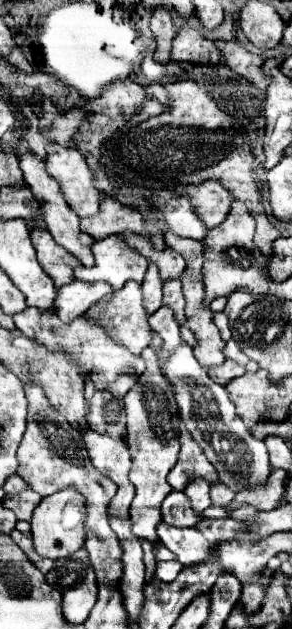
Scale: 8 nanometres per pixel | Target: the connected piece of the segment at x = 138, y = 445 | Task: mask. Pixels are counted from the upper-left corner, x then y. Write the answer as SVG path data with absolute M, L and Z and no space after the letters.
M151 369L139 377L139 383L123 397L123 409L127 415L127 447L131 451L131 471L129 481L135 485L137 493L131 503L129 517L133 521L133 535L137 539L145 539L149 543L159 543L157 525L161 523L161 503L173 491L167 483L169 471L177 463L179 453L179 419L175 399L167 381L159 375L159 371Z

